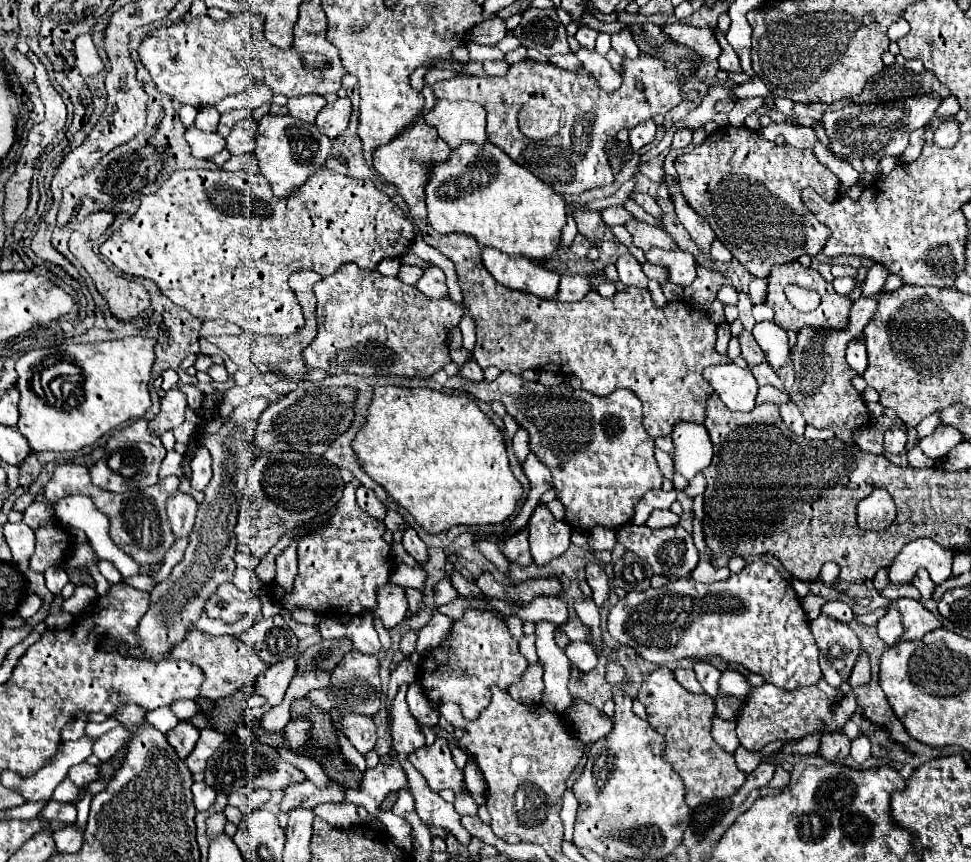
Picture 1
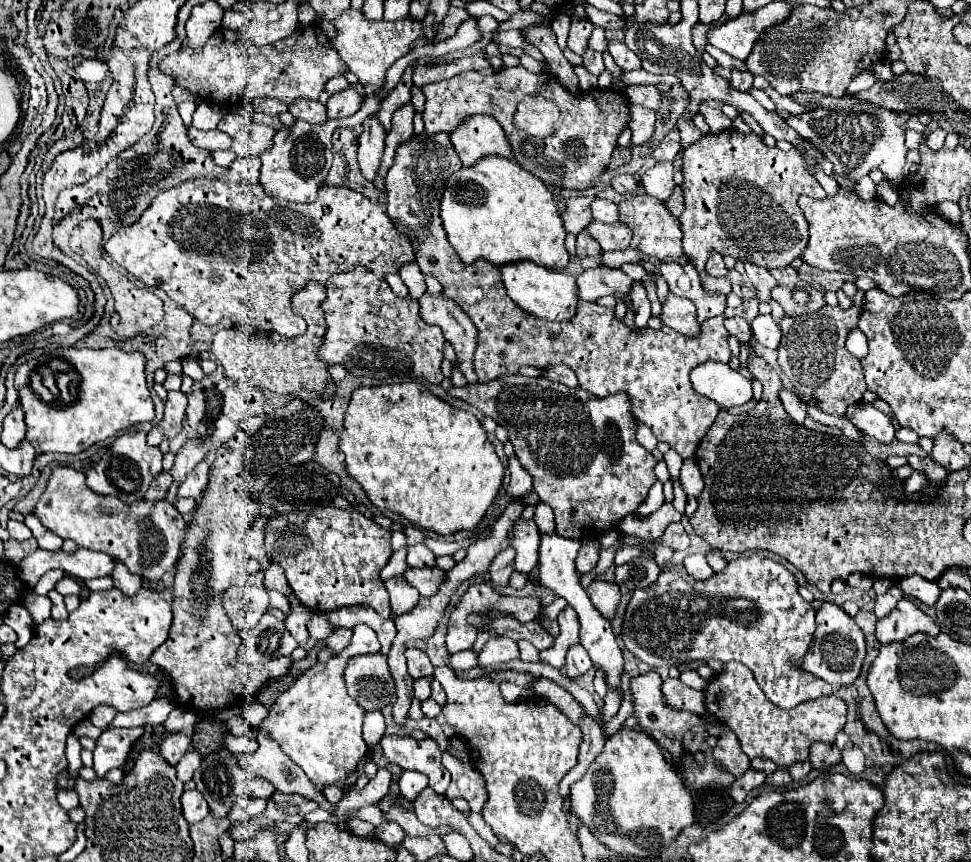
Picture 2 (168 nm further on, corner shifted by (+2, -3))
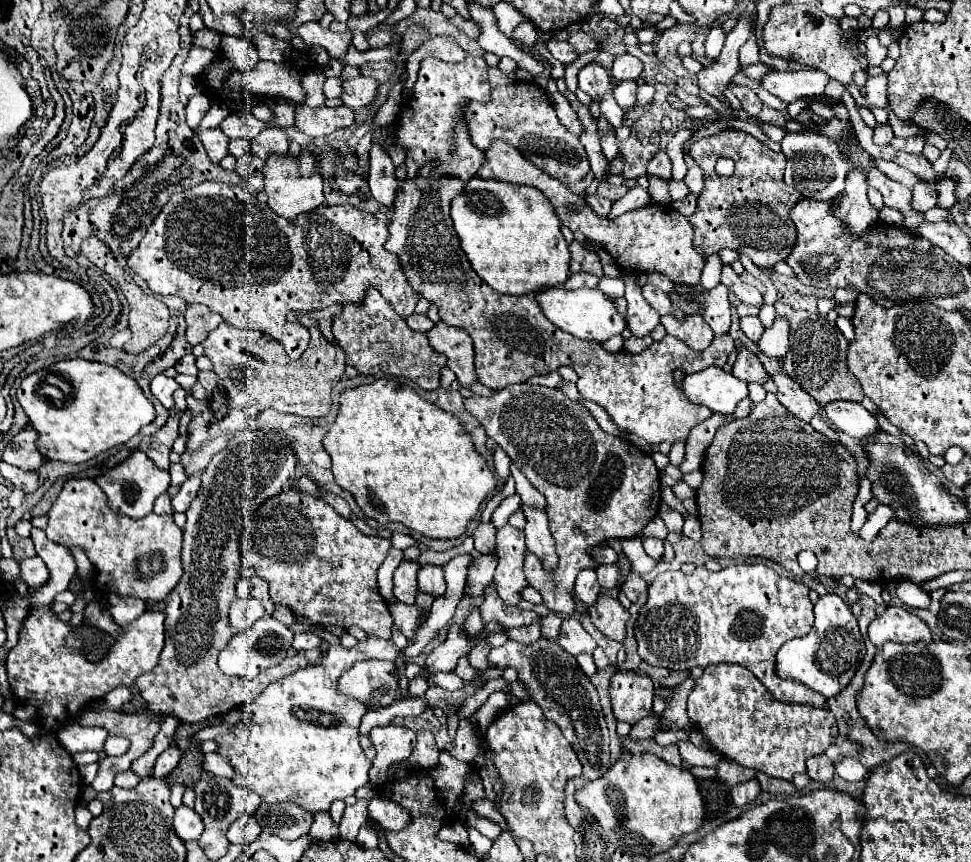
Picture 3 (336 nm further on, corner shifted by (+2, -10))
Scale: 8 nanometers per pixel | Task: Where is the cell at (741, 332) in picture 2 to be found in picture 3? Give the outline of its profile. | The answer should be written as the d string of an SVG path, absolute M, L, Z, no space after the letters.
M743 347L739 349L739 357L737 357L735 365L733 365L733 375L743 379L743 381L747 381L747 383L755 381L755 383L761 383L761 385L769 377L765 367L761 365L759 357L755 353L751 353L749 349L743 349Z

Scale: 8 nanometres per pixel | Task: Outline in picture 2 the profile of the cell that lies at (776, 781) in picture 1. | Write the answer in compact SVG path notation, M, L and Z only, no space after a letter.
M779 768L779 770L777 770L777 772L773 772L771 776L767 776L767 784L775 786L775 788L787 786L789 782L791 782L791 776L789 776L789 772L787 772L787 770L783 770L783 768Z

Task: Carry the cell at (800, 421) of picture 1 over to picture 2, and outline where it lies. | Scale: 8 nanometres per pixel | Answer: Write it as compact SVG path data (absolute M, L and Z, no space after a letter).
M781 390L779 392L779 396L781 396L781 402L783 402L783 408L785 408L785 412L797 422L797 424L803 424L803 420L805 420L805 404L801 402L801 398L799 396L795 396L793 392L789 392L789 390Z

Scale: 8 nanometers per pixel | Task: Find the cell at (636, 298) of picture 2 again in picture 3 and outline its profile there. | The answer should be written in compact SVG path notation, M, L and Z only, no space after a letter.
M625 279L627 301L627 325L635 337L649 335L659 325L659 313L645 301L639 285L633 279Z

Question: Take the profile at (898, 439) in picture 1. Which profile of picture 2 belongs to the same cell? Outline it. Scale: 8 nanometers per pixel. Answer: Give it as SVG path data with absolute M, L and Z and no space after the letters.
M857 402L853 406L847 408L847 418L865 434L873 436L875 440L889 444L895 438L895 428L889 420L889 416L885 416L881 410L877 410L871 404L863 404Z

